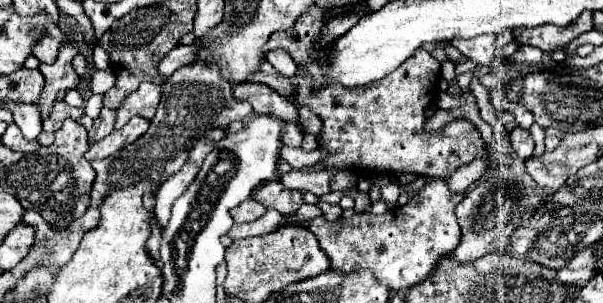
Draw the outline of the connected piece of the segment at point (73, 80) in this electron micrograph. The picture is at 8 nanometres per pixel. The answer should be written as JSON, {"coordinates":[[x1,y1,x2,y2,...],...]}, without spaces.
{"coordinates":[[67,36,67,38,69,38,69,42,65,42,65,46,61,46,61,50,57,54,57,62,39,64,39,70,45,76,45,88,39,98,39,108,41,108,43,118,47,118,51,114,59,92,61,90,75,90,81,80,71,66,71,60,79,54,79,50,77,50,73,38,71,36]]}

